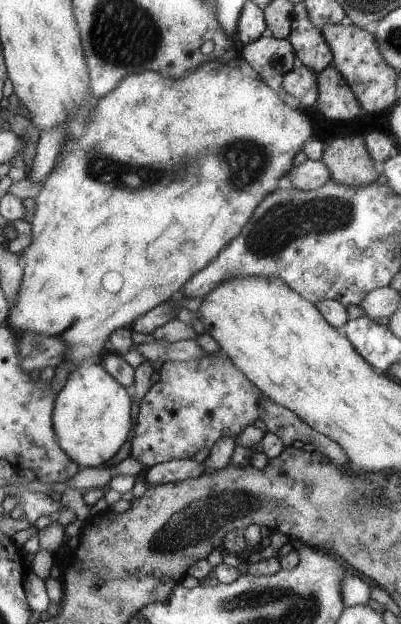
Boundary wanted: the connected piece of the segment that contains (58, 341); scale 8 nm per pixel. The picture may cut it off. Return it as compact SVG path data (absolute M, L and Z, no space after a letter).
M27 331L21 334L20 359L22 367L28 372L46 366L59 366L67 359L68 346L59 336L47 336L41 333Z

